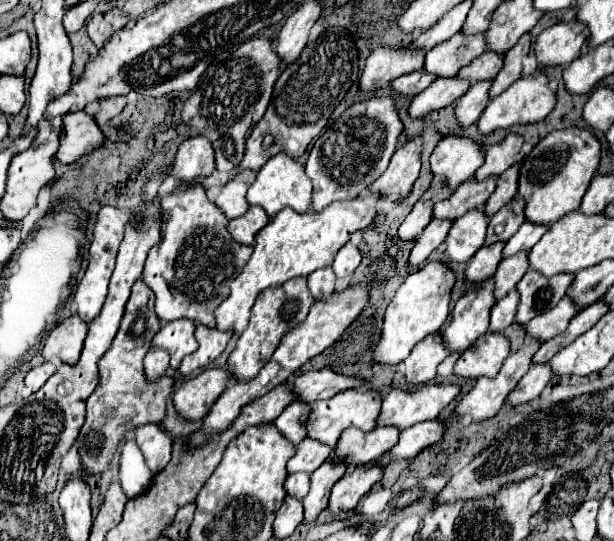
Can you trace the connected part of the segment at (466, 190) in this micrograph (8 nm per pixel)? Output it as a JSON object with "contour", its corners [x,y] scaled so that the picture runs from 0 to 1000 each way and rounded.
{"contour":[[[759,333],[756,340],[749,340],[736,362],[717,377],[707,381],[707,399],[713,407],[746,407],[749,399],[756,399],[765,388],[785,384],[792,377],[792,370],[798,366],[798,359],[805,355],[808,333]]]}

